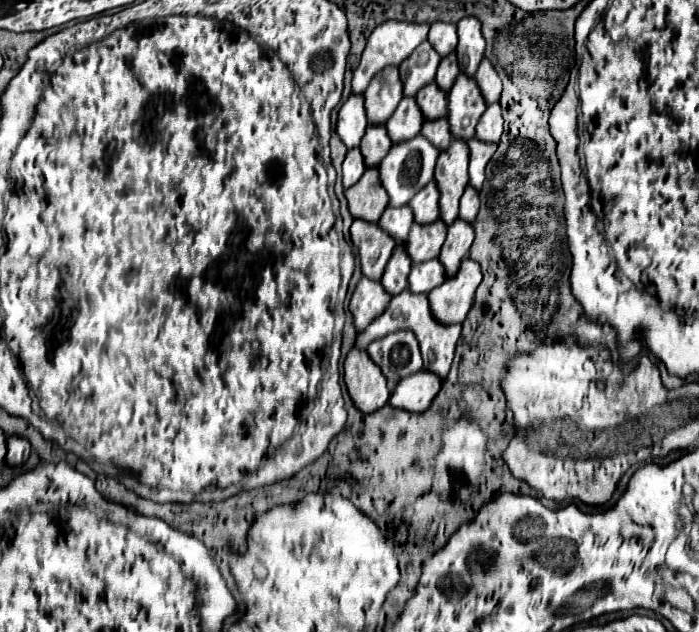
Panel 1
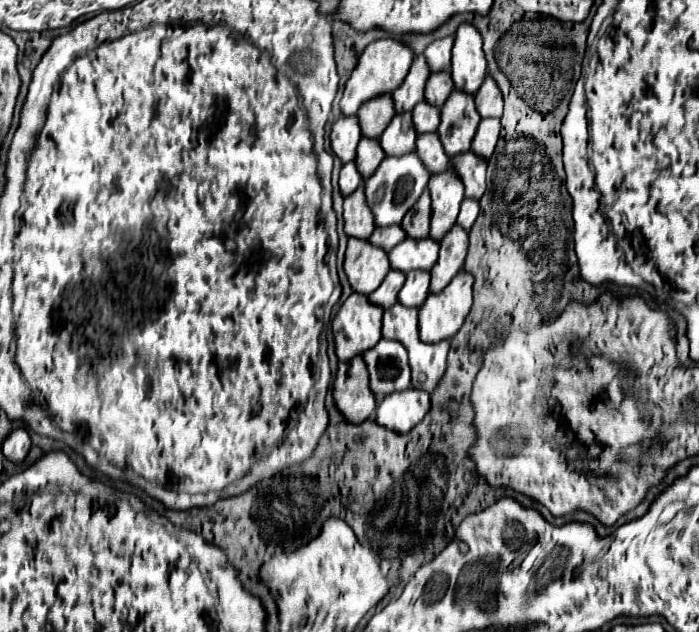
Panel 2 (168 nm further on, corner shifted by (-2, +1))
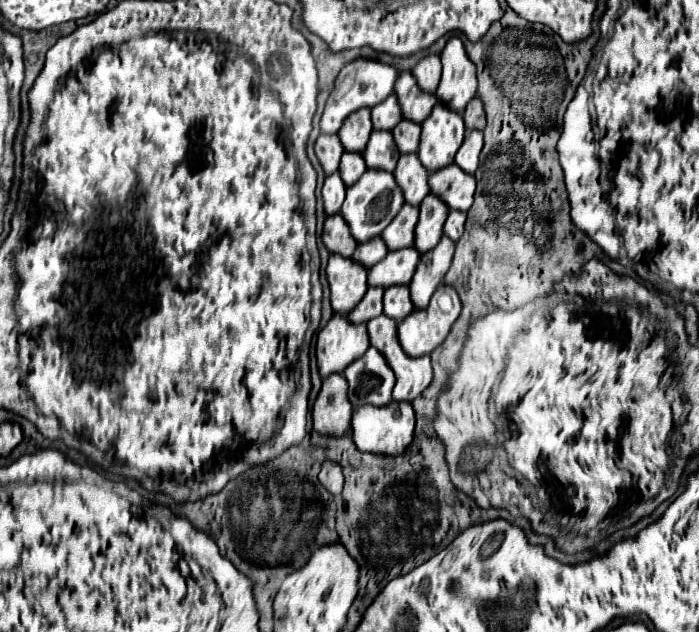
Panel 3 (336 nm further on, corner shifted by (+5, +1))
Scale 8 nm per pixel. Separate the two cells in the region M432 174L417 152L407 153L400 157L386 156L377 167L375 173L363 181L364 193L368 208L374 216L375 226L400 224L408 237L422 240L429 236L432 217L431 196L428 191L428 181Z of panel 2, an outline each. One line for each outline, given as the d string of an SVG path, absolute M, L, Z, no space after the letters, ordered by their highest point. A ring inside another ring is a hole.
M417 152L407 153L400 157L386 156L377 167L375 173L363 181L364 193L368 201L368 208L374 216L375 226L386 228L386 226L400 224L407 211L415 205L422 196L423 190L428 188L432 174L428 171L423 161L420 161Z
M426 188L415 205L407 211L406 217L403 217L400 225L404 232L407 232L408 237L422 240L429 236L431 217L431 196L428 188Z

